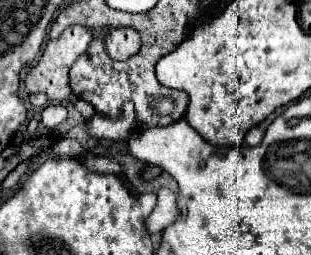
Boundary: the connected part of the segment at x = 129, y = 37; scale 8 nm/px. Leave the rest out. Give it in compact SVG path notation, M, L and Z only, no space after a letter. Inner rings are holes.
M106 28L104 46L112 60L128 60L140 50L140 34L134 28Z

